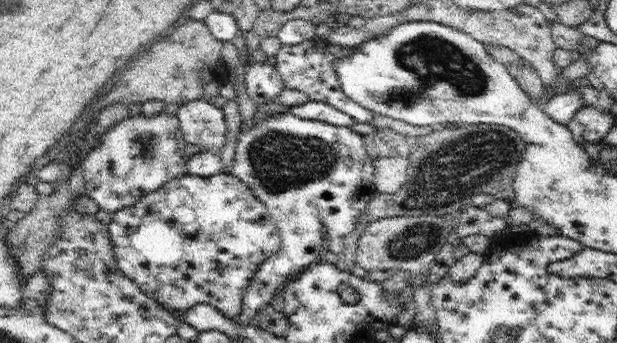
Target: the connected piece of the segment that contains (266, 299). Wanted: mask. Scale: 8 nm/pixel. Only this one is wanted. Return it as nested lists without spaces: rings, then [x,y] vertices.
[[[286,111],[281,116],[268,116],[268,118],[262,118],[258,124],[254,124],[251,128],[242,131],[239,136],[237,136],[237,139],[237,148],[232,162],[232,175],[242,180],[242,182],[252,190],[252,193],[256,195],[256,198],[260,199],[260,201],[266,205],[269,216],[273,219],[281,240],[280,248],[268,258],[268,260],[265,260],[260,265],[260,268],[256,271],[255,277],[250,281],[246,294],[243,296],[242,310],[235,319],[235,322],[238,323],[238,325],[248,325],[252,322],[256,322],[259,310],[271,303],[280,284],[286,282],[291,276],[297,276],[308,265],[320,261],[327,250],[334,252],[334,254],[340,254],[343,251],[346,238],[356,228],[360,215],[366,210],[368,202],[377,194],[377,191],[373,186],[373,158],[366,153],[362,135],[352,130],[351,127],[334,126],[323,121],[303,120],[289,111]]]

